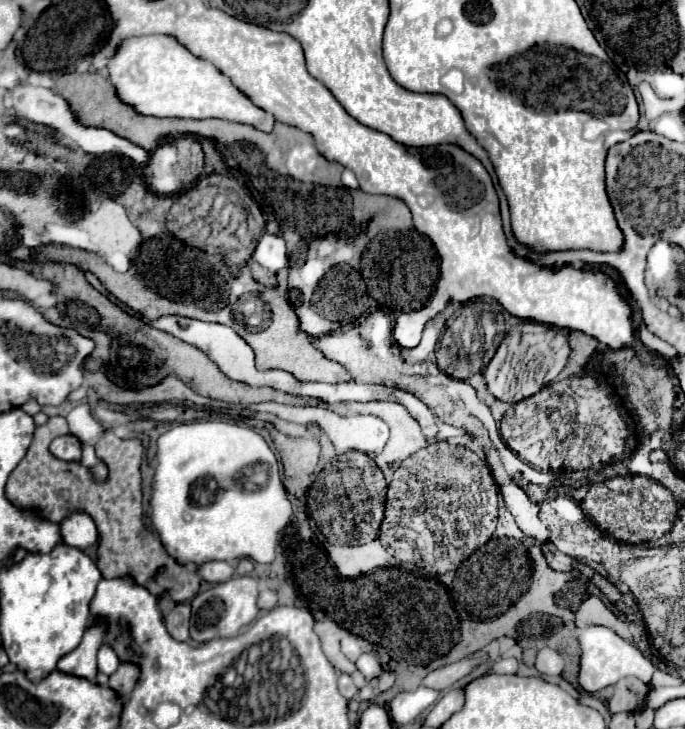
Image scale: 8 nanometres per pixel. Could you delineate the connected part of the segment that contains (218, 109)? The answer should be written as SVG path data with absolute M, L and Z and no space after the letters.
M145 35L133 37L119 45L117 55L107 67L109 79L123 103L135 107L141 115L155 117L183 117L183 119L225 119L245 123L259 131L273 131L275 119L261 111L247 95L233 87L227 75L221 75L213 63L193 55L185 45L177 43L173 35Z

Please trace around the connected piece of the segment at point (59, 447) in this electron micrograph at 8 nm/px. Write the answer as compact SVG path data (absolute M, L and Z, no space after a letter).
M75 435L55 437L49 445L49 451L53 453L53 457L63 459L63 461L79 461L81 459L81 443Z

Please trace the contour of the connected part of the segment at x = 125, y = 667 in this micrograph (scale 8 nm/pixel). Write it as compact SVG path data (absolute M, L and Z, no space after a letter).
M121 663L119 669L109 677L109 687L119 695L129 697L129 693L137 685L137 675L141 675L141 671L137 671L137 663Z

